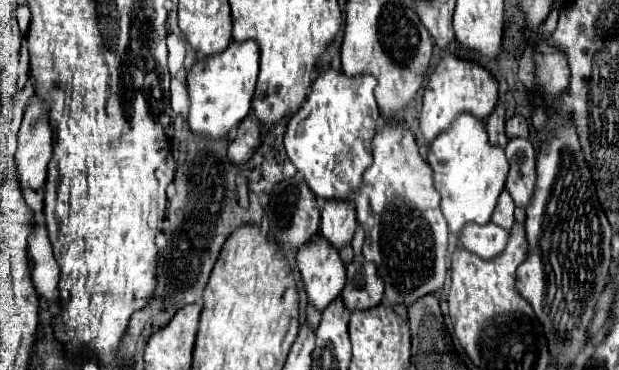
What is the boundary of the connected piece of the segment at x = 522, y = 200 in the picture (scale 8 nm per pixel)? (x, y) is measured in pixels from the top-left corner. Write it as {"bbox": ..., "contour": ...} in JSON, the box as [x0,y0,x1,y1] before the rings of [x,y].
{"bbox":[507,138,535,208],"contour":[[[516,138],[507,144],[507,160],[509,160],[509,176],[507,176],[507,190],[517,206],[527,208],[533,192],[535,192],[535,148],[529,139]]]}

